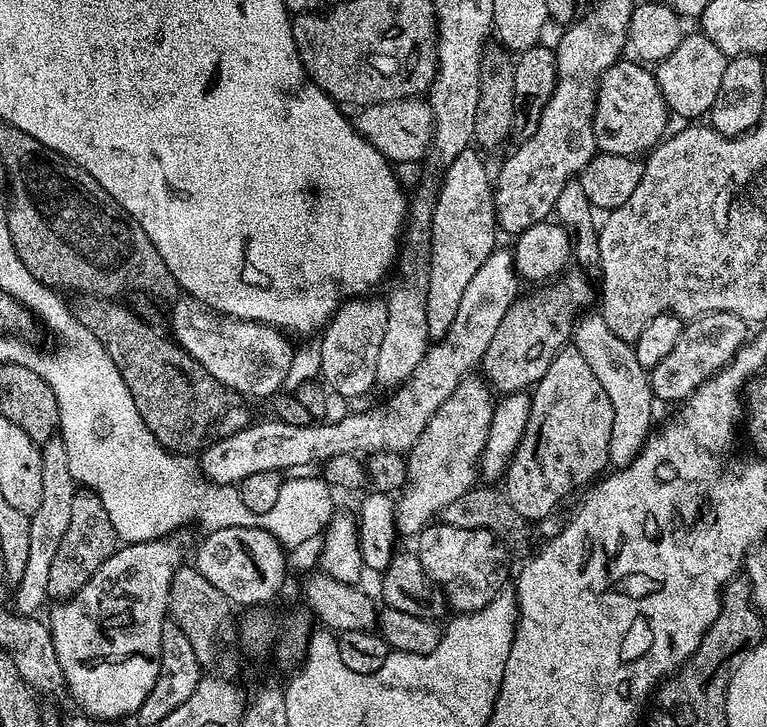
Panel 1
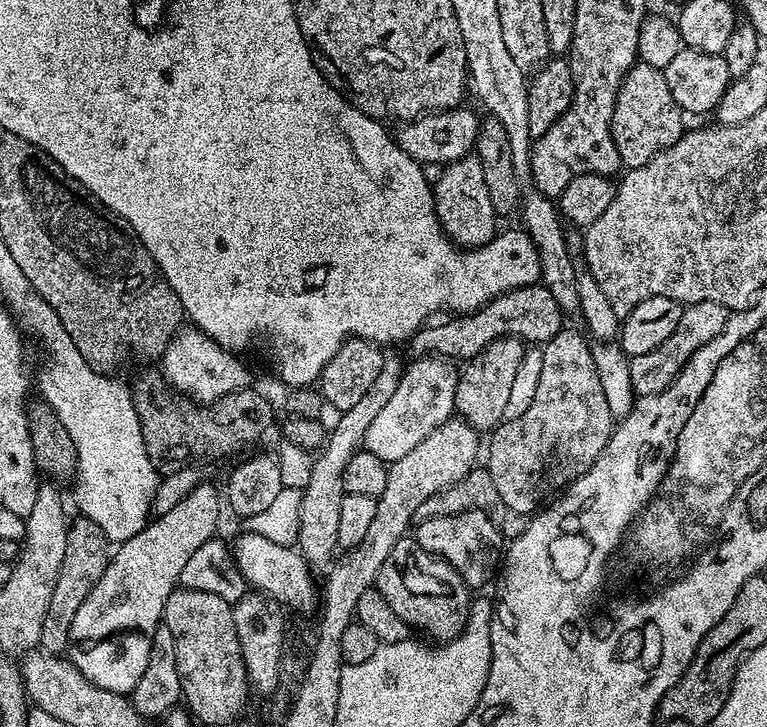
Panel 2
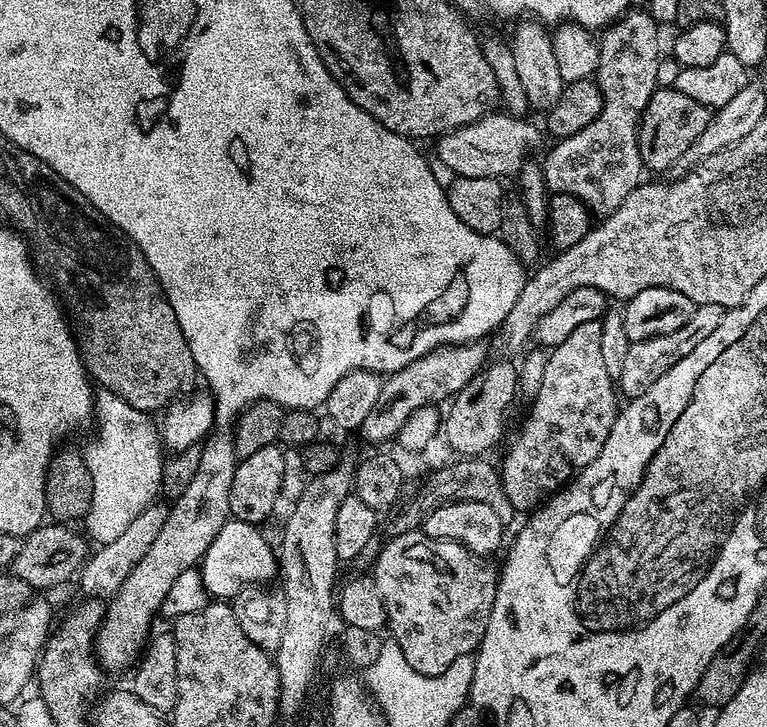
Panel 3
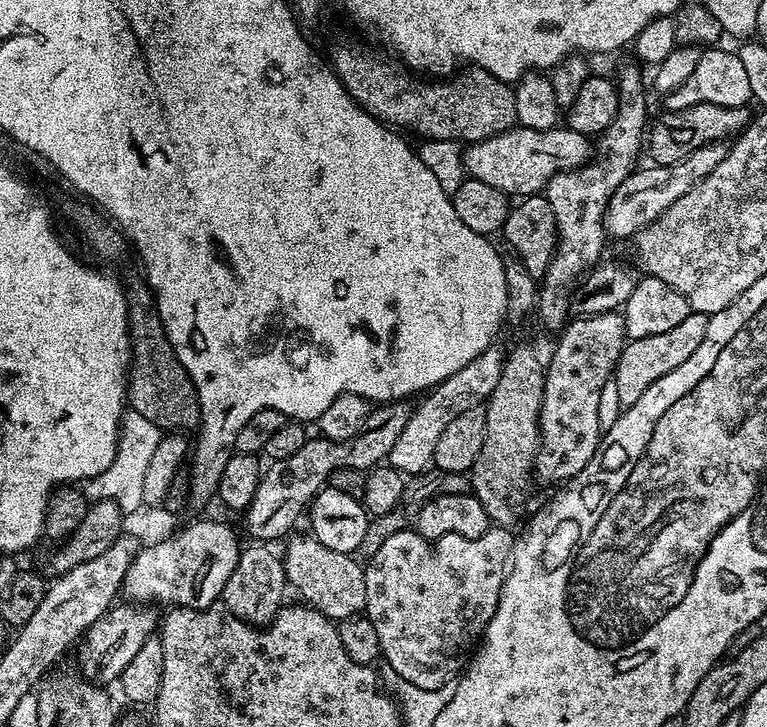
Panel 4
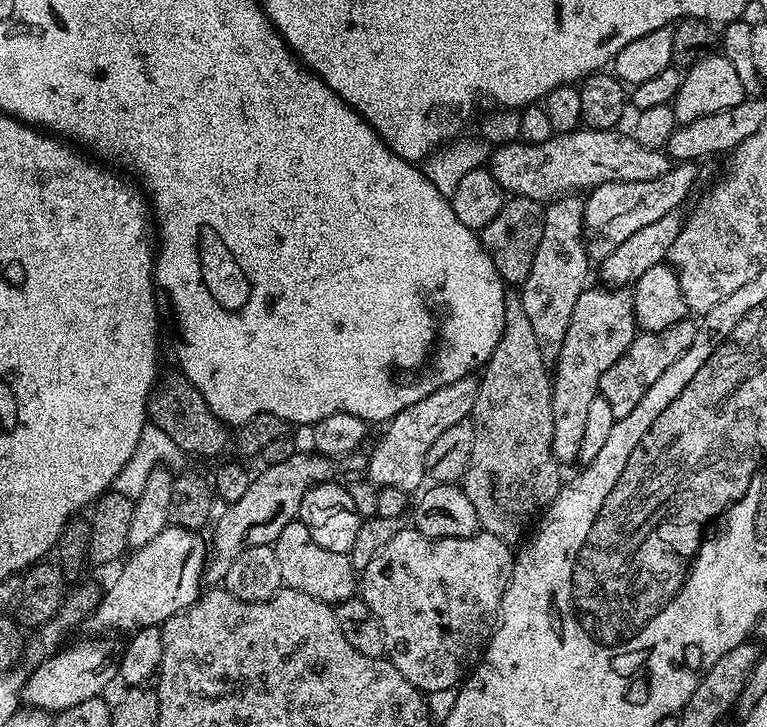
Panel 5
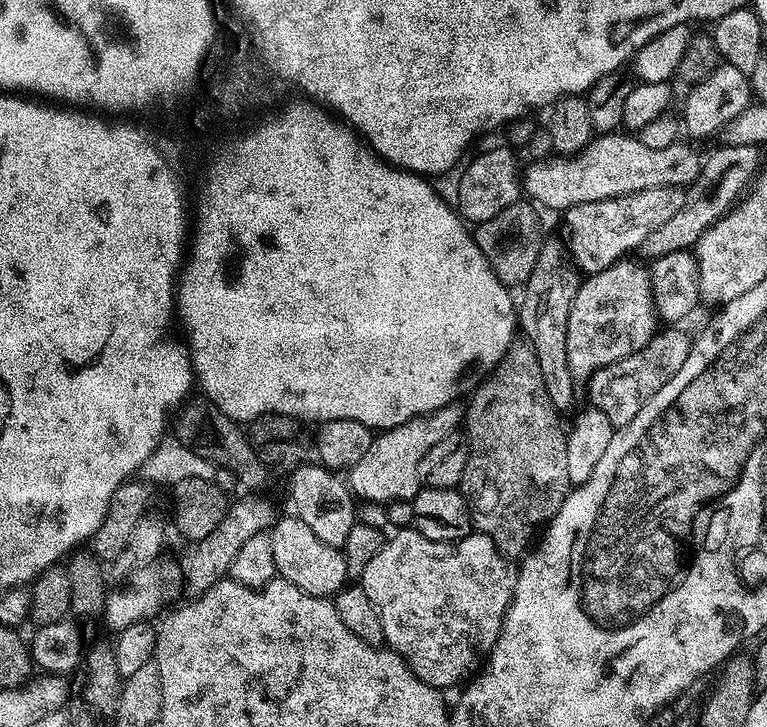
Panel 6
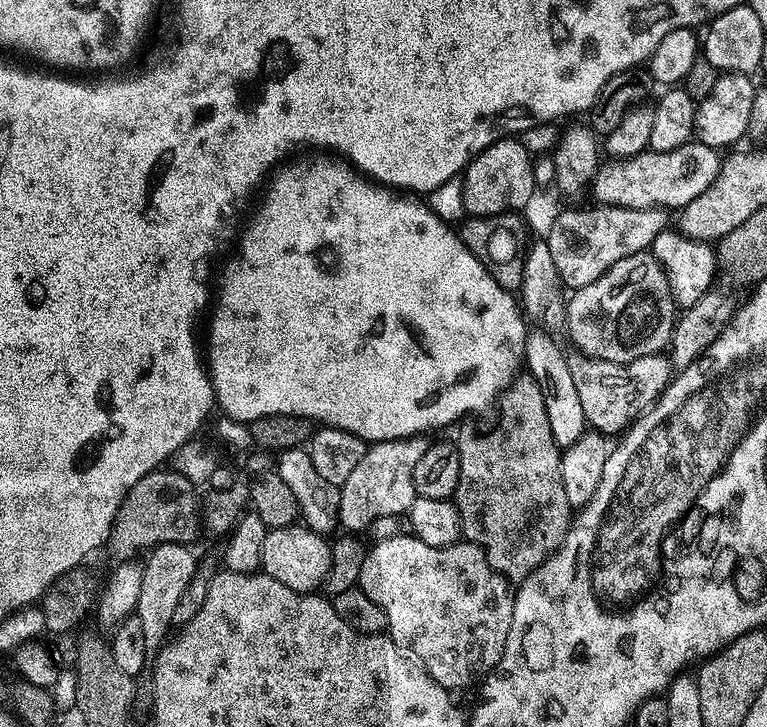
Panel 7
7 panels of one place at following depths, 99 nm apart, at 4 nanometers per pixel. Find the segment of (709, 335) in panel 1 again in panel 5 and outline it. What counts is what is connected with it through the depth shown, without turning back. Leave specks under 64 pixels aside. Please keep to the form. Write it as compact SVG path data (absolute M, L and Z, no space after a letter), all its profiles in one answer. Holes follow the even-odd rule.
M685 318L674 322L674 326L666 326L666 330L641 331L626 354L622 354L622 358L618 358L618 362L614 362L606 374L602 374L598 395L610 404L615 421L626 418L626 414L630 414L630 410L642 402L646 390L650 390L650 386L654 386L654 382L658 382L658 378L662 378L662 374L666 374L666 370L670 370L670 366L674 366L674 362L678 362L678 358L682 358L690 346L694 346L697 327L695 319Z

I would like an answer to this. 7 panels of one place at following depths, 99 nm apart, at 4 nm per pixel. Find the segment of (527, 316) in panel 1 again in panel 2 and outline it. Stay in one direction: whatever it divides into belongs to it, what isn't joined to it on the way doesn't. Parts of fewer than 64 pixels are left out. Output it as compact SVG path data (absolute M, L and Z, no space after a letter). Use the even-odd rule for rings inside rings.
M503 336L483 349L474 359L467 361L468 368L459 373L455 411L477 430L492 430L505 419L504 411L512 400L512 387L516 375L524 364L525 341L514 336Z

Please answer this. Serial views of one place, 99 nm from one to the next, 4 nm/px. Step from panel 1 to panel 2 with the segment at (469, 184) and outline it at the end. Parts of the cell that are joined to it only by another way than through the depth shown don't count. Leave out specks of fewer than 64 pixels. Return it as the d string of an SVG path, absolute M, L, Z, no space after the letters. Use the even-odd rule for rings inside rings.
M476 158L456 160L443 169L440 181L435 181L436 217L445 232L457 245L483 248L498 235L498 215L490 200L490 187L486 184L483 166Z

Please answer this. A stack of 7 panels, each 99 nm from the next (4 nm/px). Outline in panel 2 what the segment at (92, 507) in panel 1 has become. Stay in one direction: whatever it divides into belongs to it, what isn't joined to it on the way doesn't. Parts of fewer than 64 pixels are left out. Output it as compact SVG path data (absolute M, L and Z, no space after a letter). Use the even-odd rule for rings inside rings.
M82 514L77 515L68 525L68 537L66 538L66 554L62 558L60 573L56 575L56 582L52 600L48 608L45 622L41 626L41 649L61 655L72 642L72 624L78 609L90 594L93 586L102 578L110 559L110 541L108 536L90 518Z

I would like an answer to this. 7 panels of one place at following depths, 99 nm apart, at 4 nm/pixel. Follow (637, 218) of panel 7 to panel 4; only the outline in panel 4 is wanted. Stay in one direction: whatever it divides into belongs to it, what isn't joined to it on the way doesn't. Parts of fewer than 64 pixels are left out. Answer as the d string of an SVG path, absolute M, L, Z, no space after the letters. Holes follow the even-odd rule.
M707 144L698 150L689 152L679 164L671 165L671 167L649 167L648 177L640 176L641 174L633 175L623 186L625 193L632 193L624 200L623 191L615 192L608 202L608 209L604 211L605 233L609 237L628 236L630 238L645 225L654 223L667 208L674 206L674 202L678 202L678 198L682 198L682 194L689 192L699 180L705 180L710 174L710 170L714 170L714 166L718 166L718 162L722 162L720 156L712 156L712 152L708 152L711 146ZM708 160L712 160L712 164L708 164ZM644 187L648 187L648 189L644 189Z

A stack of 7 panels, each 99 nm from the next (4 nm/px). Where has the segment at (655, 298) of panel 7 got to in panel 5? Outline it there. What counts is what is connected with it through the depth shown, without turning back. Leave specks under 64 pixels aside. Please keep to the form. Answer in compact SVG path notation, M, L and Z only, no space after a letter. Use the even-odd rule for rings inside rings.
M585 287L583 294L574 302L574 314L570 318L570 330L566 330L566 342L562 342L562 350L554 362L552 376L552 409L554 410L554 438L552 439L552 454L561 465L579 461L579 447L582 434L586 427L586 417L589 413L590 402L598 395L600 379L622 354L634 342L638 334L636 311L632 305L632 292L627 287L600 288Z

